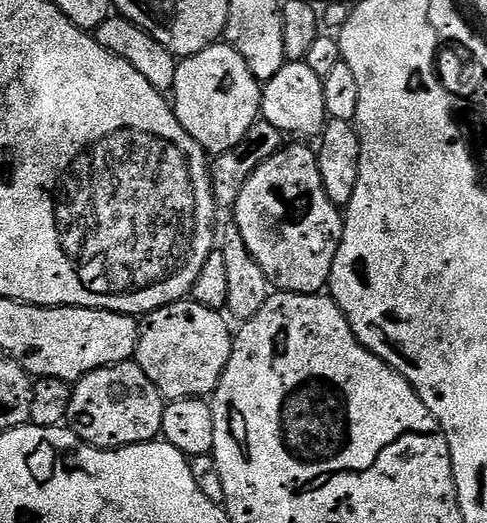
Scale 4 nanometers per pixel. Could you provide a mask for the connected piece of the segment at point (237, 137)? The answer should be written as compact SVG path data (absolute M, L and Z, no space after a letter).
M219 41L200 53L185 56L179 62L172 92L172 106L183 129L207 153L216 156L232 149L232 145L240 145L240 141L244 141L244 133L248 133L248 129L252 129L252 125L258 122L262 114L262 88L263 84L248 69L244 57L240 57L240 53L236 53L236 49L232 49L229 43Z

